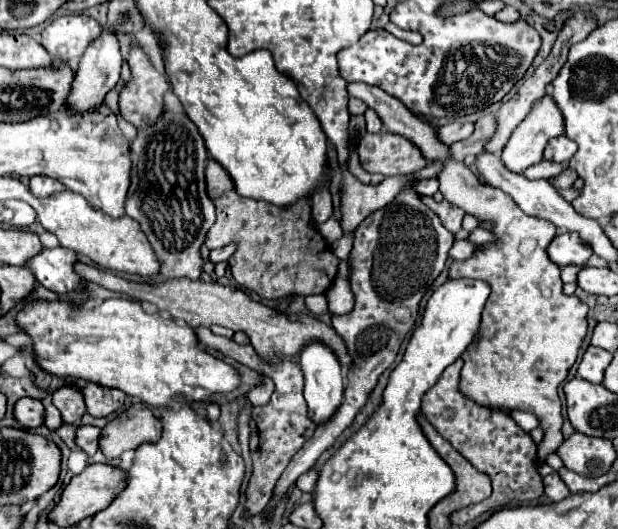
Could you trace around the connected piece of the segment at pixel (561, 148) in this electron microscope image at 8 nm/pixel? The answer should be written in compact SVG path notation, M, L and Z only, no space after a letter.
M557 136L551 142L547 142L545 146L545 154L543 158L549 162L557 162L557 164L567 164L571 160L571 156L575 154L577 144L573 140L569 140L567 136Z

